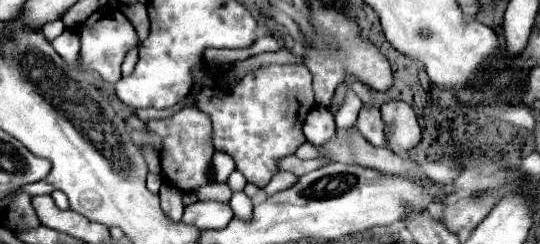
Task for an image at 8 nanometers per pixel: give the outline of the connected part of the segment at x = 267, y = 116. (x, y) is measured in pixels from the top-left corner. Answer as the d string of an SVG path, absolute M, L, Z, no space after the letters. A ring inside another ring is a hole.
M268 64L262 68L250 70L240 80L230 80L216 68L208 70L208 74L200 78L200 82L194 82L190 94L186 96L182 104L198 108L200 112L210 116L214 150L224 150L228 156L232 156L236 170L242 172L250 184L264 188L272 180L272 176L280 170L278 162L284 156L294 154L296 148L306 142L302 126L306 120L306 114L316 106L316 100L312 90L312 76L304 64L288 64L288 66Z

